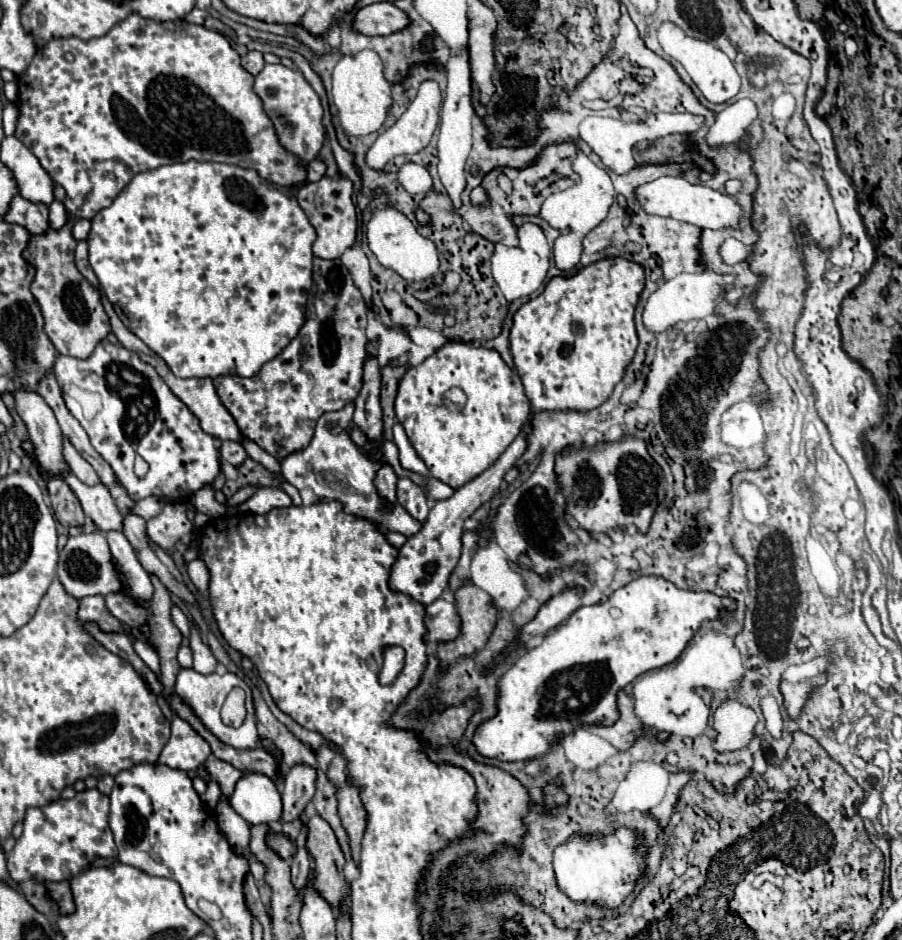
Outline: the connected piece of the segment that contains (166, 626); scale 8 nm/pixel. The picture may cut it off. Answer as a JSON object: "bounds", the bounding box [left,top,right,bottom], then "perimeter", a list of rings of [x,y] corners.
{"bounds":[148,577,182,697],"perimeter":[[[152,577],[152,585],[154,585],[154,597],[152,597],[150,619],[148,619],[148,625],[152,631],[150,641],[156,645],[158,655],[160,655],[162,687],[164,687],[166,695],[172,697],[176,675],[180,671],[176,653],[178,653],[178,647],[182,641],[182,633],[178,631],[178,627],[172,623],[172,617],[170,617],[172,601],[170,601],[168,589],[156,577]]]}

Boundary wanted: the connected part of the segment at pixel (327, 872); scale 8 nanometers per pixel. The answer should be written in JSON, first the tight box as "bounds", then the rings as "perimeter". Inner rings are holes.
{"bounds":[304,815,348,907],"perimeter":[[[312,815],[310,819],[304,819],[304,823],[308,827],[306,847],[316,863],[314,887],[332,907],[336,907],[348,895],[348,885],[342,871],[344,855],[334,831],[320,815]]]}

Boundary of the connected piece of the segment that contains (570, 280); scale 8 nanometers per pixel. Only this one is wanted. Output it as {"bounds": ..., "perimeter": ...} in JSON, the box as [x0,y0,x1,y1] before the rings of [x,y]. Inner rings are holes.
{"bounds":[510,257,644,411],"perimeter":[[[608,257],[582,267],[570,277],[554,277],[544,291],[514,313],[510,351],[522,379],[530,411],[590,411],[600,407],[622,381],[638,347],[634,311],[644,289],[644,267],[624,257]]]}

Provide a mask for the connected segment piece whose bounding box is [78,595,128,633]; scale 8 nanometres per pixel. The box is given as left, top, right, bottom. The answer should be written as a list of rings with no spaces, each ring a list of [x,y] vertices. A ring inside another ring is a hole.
[[[102,595],[84,597],[84,599],[80,599],[78,603],[80,603],[80,607],[78,607],[78,619],[80,619],[80,621],[94,621],[94,623],[98,623],[104,631],[120,631],[120,633],[126,633],[126,631],[128,631],[118,619],[114,619],[114,617],[108,613]]]

